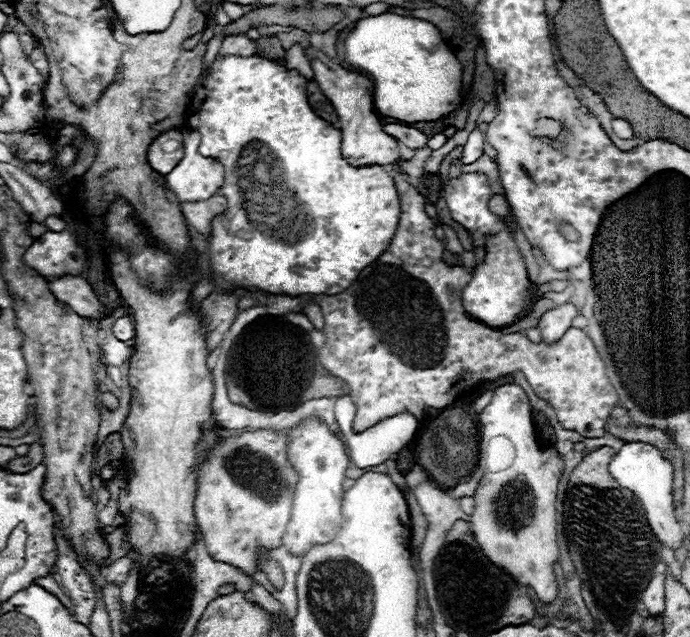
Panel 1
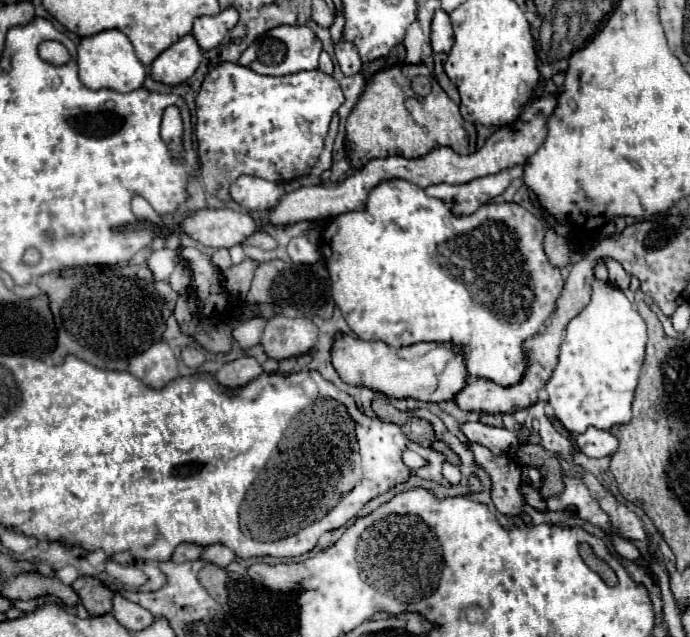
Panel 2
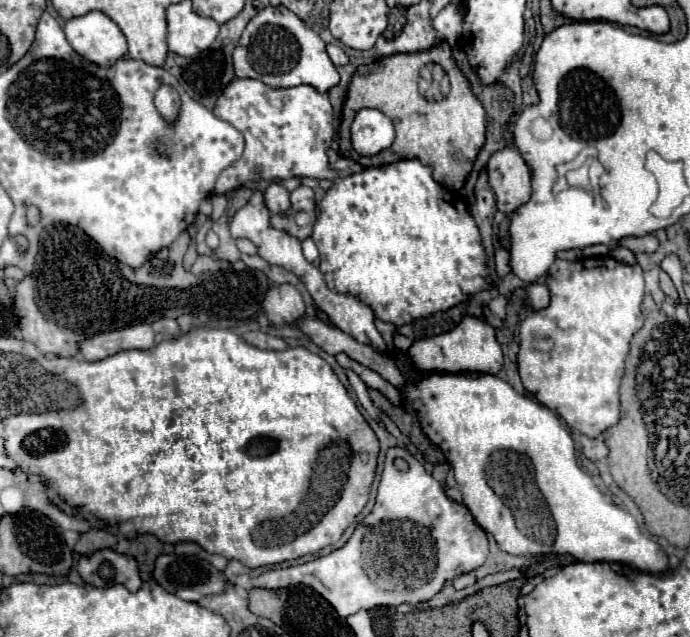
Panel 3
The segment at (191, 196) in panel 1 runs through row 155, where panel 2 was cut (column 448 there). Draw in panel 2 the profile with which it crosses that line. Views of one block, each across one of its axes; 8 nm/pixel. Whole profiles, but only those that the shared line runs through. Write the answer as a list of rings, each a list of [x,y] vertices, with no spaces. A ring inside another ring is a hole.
[[[518,164],[518,166],[512,166],[498,174],[476,178],[464,186],[452,186],[452,184],[428,186],[426,194],[432,198],[438,198],[438,200],[454,200],[456,214],[472,214],[482,204],[488,204],[492,198],[500,196],[512,180],[522,177],[523,166]]]

